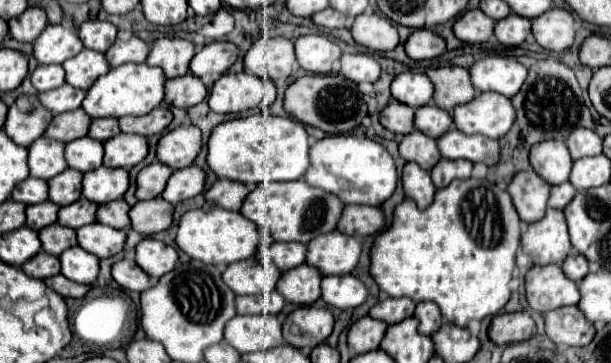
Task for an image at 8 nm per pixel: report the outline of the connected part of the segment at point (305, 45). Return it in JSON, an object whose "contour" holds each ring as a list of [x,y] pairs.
{"contour":[[[309,34],[295,40],[295,56],[303,70],[313,74],[329,74],[341,56],[341,50],[327,36]]]}

